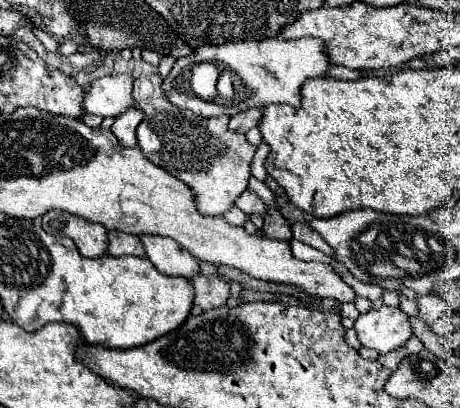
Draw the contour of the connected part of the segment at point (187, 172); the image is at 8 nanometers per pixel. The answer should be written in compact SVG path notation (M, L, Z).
M161 75L135 79L133 99L145 113L137 127L137 145L143 155L193 191L195 205L201 215L223 215L231 209L237 195L247 191L247 181L251 177L249 163L255 155L255 147L247 143L245 135L233 133L227 127L229 115L203 119L195 113L169 105L161 91Z

